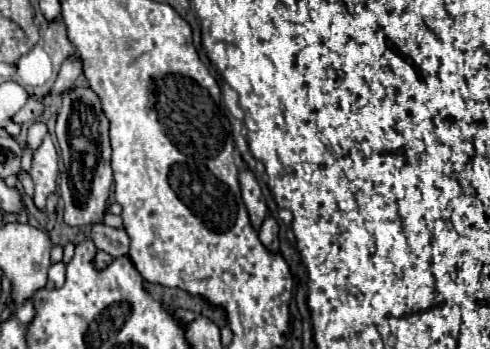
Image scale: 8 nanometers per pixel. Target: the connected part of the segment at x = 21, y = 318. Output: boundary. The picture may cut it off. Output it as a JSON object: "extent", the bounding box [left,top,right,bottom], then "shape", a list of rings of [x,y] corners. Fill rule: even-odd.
{"extent":[16,300,34,326],"shape":[[[28,300],[28,302],[24,302],[18,310],[16,310],[16,318],[18,318],[18,322],[20,324],[24,324],[24,326],[30,326],[32,324],[32,320],[34,320],[34,306],[32,306],[32,302]]]}

